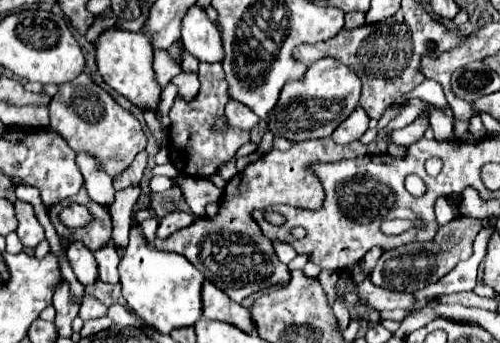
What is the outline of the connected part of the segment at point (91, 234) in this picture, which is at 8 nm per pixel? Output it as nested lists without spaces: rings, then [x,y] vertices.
[[[81,188],[81,192],[77,196],[71,198],[71,202],[77,202],[77,204],[85,204],[93,216],[95,216],[95,222],[89,226],[89,228],[83,228],[83,230],[77,230],[69,236],[73,236],[69,242],[83,242],[91,252],[99,250],[99,248],[105,248],[109,238],[111,238],[111,216],[109,216],[109,208],[101,206],[101,204],[93,204],[93,200],[89,200],[89,194],[85,192],[85,188]]]

